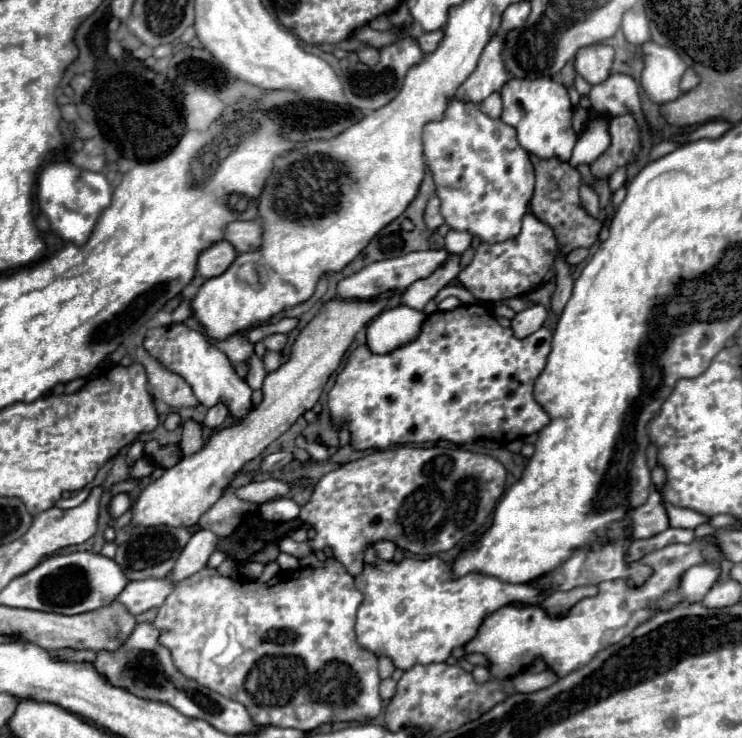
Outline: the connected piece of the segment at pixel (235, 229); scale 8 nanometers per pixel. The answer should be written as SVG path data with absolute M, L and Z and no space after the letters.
M234 221L226 227L224 239L228 239L238 253L256 251L262 245L262 225L260 221Z

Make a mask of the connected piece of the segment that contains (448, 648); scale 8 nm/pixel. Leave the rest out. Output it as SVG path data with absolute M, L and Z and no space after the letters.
M430 557L424 561L418 559L404 559L400 563L392 561L378 561L376 567L366 565L364 571L356 577L356 589L364 595L364 601L358 609L356 633L362 647L376 655L386 655L394 661L394 665L402 671L414 667L416 663L436 663L446 661L456 647L464 647L478 631L480 623L486 615L494 609L500 609L510 603L526 603L538 605L546 597L536 597L536 589L532 585L512 585L504 583L496 577L488 577L484 573L468 573L464 577L454 579L452 567L444 563L440 557Z

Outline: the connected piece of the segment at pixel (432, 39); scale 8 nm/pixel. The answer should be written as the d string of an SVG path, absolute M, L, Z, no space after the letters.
M444 29L430 31L430 33L422 33L422 35L418 37L418 45L420 45L420 49L422 49L424 53L432 53L432 51L438 47L438 43L442 41L442 37L444 37Z

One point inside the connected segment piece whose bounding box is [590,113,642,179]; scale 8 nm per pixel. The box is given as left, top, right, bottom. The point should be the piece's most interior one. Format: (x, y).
(624, 131)

